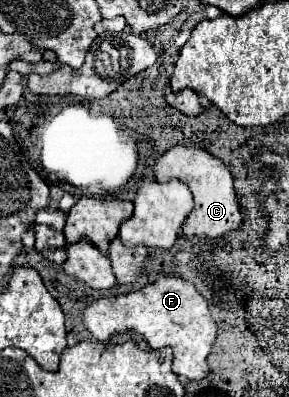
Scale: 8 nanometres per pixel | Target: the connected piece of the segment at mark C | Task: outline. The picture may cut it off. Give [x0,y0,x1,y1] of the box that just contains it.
[153,146,241,238]

